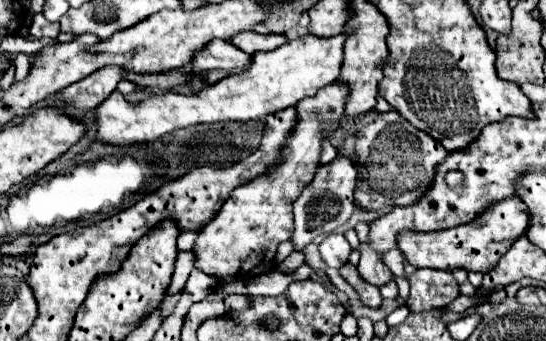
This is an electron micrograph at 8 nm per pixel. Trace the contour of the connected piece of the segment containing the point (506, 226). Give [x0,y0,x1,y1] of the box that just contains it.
[399,198,529,272]

